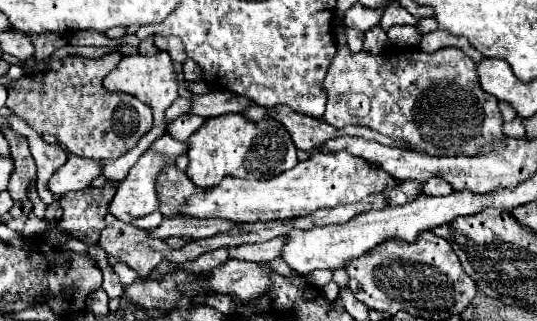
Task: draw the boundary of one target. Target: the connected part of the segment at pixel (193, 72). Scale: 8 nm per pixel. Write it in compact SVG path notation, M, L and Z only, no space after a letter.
M187 59L183 63L183 75L185 75L187 81L201 81L203 79L203 73L201 73L199 65L195 61L191 61L191 59Z

